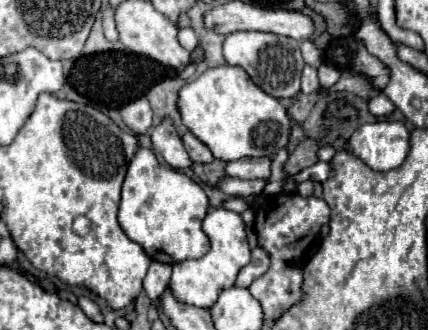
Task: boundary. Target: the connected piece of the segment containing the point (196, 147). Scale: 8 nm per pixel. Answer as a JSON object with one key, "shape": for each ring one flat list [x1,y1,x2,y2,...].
{"shape":[[190,132,182,138,182,142,184,142,184,146,186,146,186,150,188,150,188,154,190,154,192,160,206,160,206,162,214,160,210,148,204,142,200,142,196,136,192,136]]}

